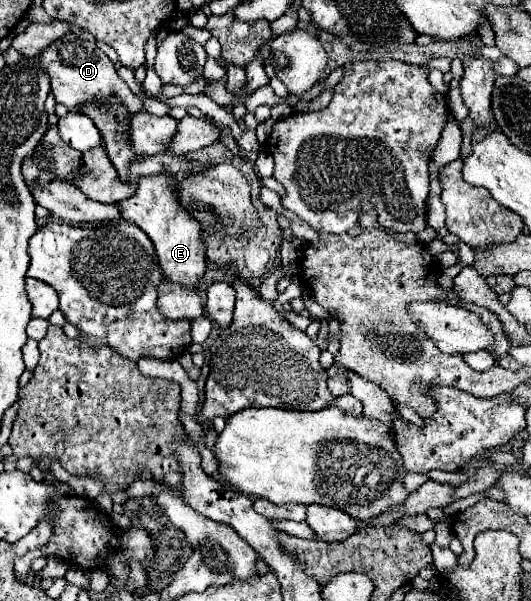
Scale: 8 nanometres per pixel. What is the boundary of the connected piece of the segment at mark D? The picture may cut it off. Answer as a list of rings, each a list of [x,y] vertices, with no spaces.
[[[68,33],[66,37],[54,41],[46,51],[40,53],[40,61],[44,65],[44,71],[50,75],[54,99],[58,103],[66,105],[68,109],[80,107],[88,101],[100,103],[108,97],[120,97],[120,101],[124,101],[124,107],[128,109],[128,113],[136,115],[138,111],[142,111],[142,99],[152,97],[152,93],[148,93],[148,91],[144,91],[142,97],[134,95],[130,91],[130,87],[118,77],[114,63],[108,59],[108,55],[94,41],[84,41],[74,33]]]

